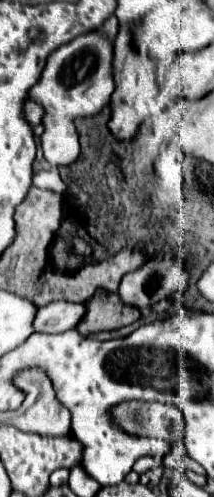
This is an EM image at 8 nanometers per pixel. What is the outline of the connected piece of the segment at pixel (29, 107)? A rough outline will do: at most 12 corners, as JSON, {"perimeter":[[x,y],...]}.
{"perimeter":[[26,101],[24,118],[32,126],[41,123],[43,107]]}

